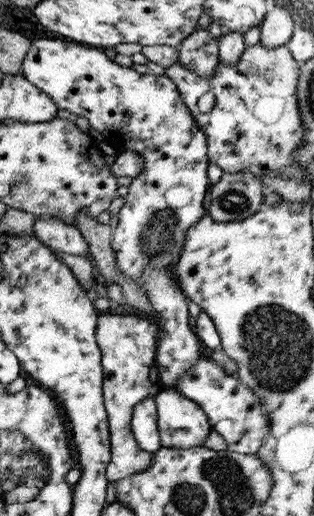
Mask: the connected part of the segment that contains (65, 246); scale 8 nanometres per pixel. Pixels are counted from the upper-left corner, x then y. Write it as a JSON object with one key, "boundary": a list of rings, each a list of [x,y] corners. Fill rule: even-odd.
{"boundary":[[[41,215],[36,217],[33,228],[37,239],[52,250],[91,259],[88,244],[74,223],[66,224],[57,217]]]}

